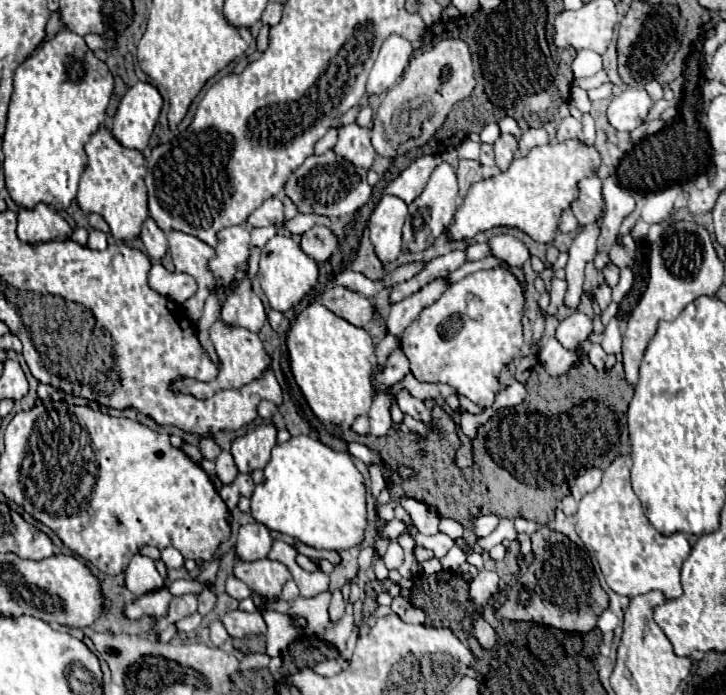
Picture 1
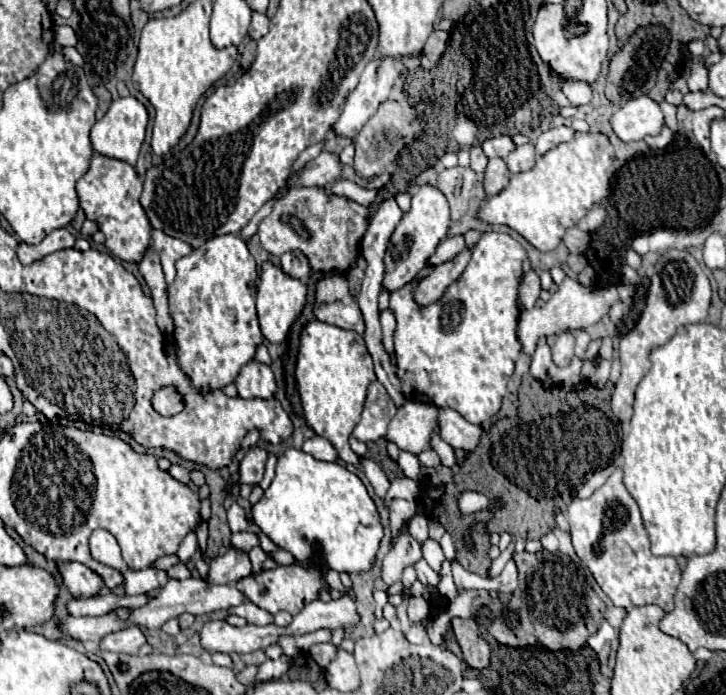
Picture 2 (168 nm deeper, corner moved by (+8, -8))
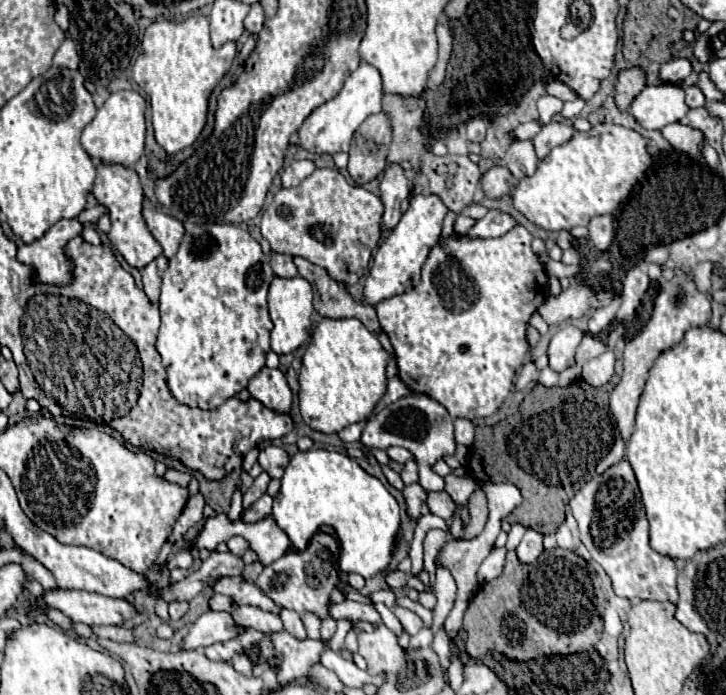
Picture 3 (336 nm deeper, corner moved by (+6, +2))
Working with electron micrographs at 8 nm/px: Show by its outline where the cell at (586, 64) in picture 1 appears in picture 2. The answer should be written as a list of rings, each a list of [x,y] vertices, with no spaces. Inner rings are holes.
[[[565,81],[565,83],[569,83],[569,87],[565,87],[565,95],[573,107],[587,105],[591,101],[591,89],[587,83],[583,81]]]

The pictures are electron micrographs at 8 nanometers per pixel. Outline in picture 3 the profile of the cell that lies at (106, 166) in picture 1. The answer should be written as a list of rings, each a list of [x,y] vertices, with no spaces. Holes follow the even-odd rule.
[[[99,163],[97,165],[97,177],[93,183],[93,195],[99,205],[107,207],[109,219],[111,219],[111,231],[107,233],[111,245],[125,257],[125,261],[131,267],[145,267],[151,263],[157,255],[161,255],[161,245],[153,241],[153,235],[149,233],[145,219],[141,217],[143,213],[143,187],[139,181],[139,175],[123,165],[109,165],[109,163]]]

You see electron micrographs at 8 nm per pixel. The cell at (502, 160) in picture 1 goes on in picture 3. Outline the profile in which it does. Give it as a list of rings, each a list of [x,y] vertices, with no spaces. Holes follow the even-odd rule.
[[[493,165],[491,169],[487,169],[481,177],[481,185],[483,191],[489,199],[499,199],[503,195],[509,195],[509,191],[515,185],[515,177],[509,173],[509,169],[505,169],[503,165]]]

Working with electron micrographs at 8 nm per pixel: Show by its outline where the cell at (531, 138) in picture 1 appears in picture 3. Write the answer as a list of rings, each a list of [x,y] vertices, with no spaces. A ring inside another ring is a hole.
[[[513,141],[503,157],[503,163],[519,179],[523,175],[533,175],[539,159],[531,141]]]

